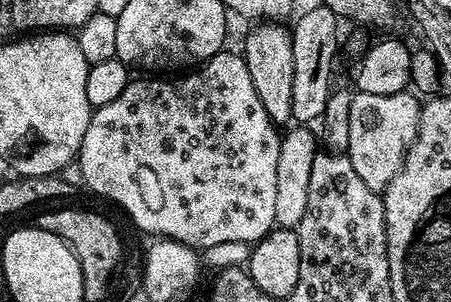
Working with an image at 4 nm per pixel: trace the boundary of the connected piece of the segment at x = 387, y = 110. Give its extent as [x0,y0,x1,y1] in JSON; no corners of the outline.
[345,90,420,193]

